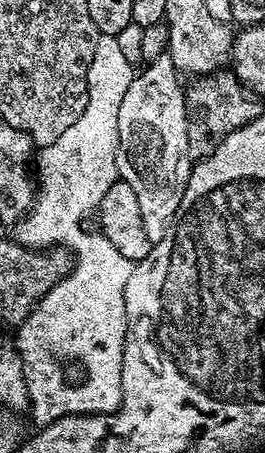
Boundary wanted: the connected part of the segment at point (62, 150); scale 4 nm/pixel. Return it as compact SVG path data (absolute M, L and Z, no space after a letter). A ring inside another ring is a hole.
M102 36L97 39L94 43L94 55L92 56L92 64L88 64L88 96L86 97L86 107L84 108L84 112L80 116L80 120L76 120L76 124L72 124L72 128L68 128L63 132L63 134L60 135L58 139L56 139L56 144L52 144L51 146L44 146L41 147L37 151L36 154L36 197L34 200L34 206L30 210L30 213L26 215L25 218L22 219L21 222L17 223L16 230L18 230L18 235L16 235L16 241L19 243L21 246L26 246L29 250L40 250L43 248L51 248L51 247L65 247L67 250L70 251L71 254L74 255L74 269L71 270L70 274L64 281L62 281L60 284L56 284L52 289L49 290L49 292L46 293L46 295L41 298L35 306L34 311L31 312L27 316L25 320L23 320L21 326L17 327L16 334L18 334L18 347L16 347L16 353L18 358L22 361L22 367L24 368L24 380L28 384L28 396L30 397L30 408L28 411L29 417L32 416L34 417L34 422L35 422L35 427L41 428L44 426L47 426L48 424L52 424L56 420L60 420L61 418L64 417L72 417L74 414L112 414L114 413L115 410L117 410L118 406L122 402L122 384L121 384L121 372L122 372L122 361L124 360L124 354L125 354L125 348L126 348L126 312L125 312L125 289L128 288L128 276L132 276L132 272L134 271L134 263L129 262L128 259L126 259L124 256L120 256L120 252L116 252L116 248L112 248L112 244L108 244L108 240L106 238L103 238L101 233L98 232L93 232L94 234L89 234L88 231L82 230L82 221L85 220L86 214L93 215L95 211L97 211L98 205L100 204L100 200L104 200L104 192L108 192L108 188L112 188L112 184L114 182L119 181L118 177L118 169L116 168L116 152L118 151L118 117L120 116L120 104L124 100L124 92L128 92L128 88L132 84L132 80L134 79L136 73L136 68L128 62L124 58L123 53L120 52L120 45L117 44L116 37L114 36ZM65 362L79 362L80 365L83 366L84 369L86 369L86 379L83 380L82 383L79 384L79 386L69 386L68 383L66 383L66 378L64 375L62 375L62 365L65 364Z

